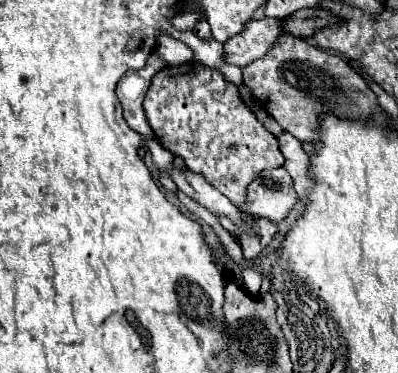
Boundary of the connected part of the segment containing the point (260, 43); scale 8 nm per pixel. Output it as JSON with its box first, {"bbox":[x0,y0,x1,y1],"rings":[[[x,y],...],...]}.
{"bbox":[224,17,286,67],"rings":[[[264,17],[260,21],[250,21],[240,35],[224,43],[224,61],[246,67],[248,63],[264,57],[282,33],[286,31],[280,31],[280,19]]]}

